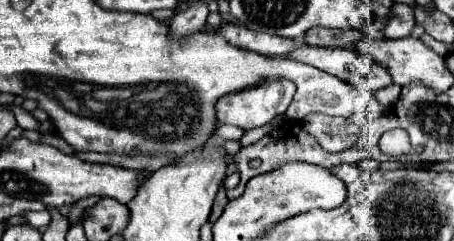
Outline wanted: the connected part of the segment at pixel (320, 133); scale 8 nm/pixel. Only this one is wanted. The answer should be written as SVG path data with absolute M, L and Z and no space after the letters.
M309 114L303 120L303 128L321 144L327 152L341 152L351 148L367 124L365 114L353 114L349 118L335 118L325 114Z

